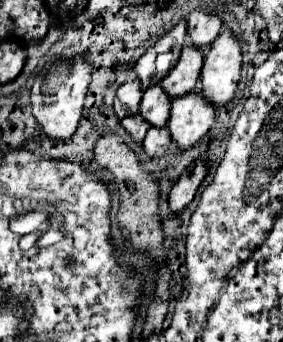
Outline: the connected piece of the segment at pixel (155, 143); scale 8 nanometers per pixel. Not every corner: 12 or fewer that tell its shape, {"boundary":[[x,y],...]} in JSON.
{"boundary":[[149,128],[143,150],[151,158],[167,152],[171,138],[165,128]]}

